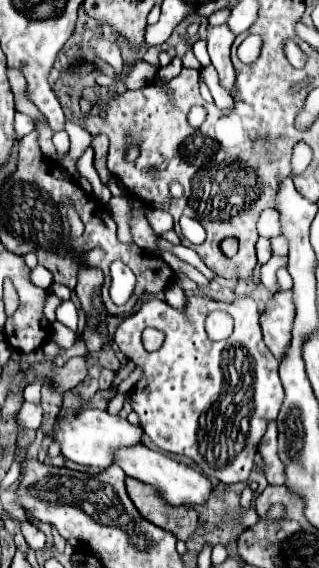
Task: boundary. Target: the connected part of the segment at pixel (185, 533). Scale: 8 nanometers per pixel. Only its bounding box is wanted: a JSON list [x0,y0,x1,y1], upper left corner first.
[126,477,198,541]

